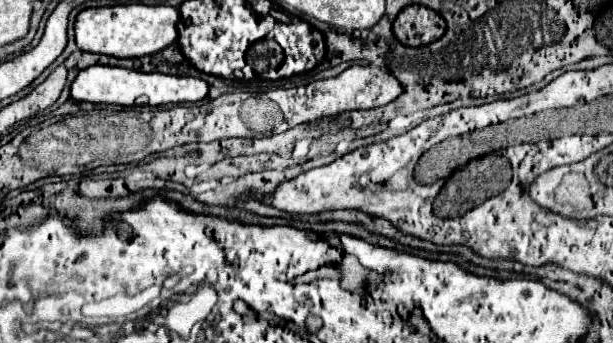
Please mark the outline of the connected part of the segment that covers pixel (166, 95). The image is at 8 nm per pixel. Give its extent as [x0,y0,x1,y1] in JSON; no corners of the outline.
[71,66,209,106]

